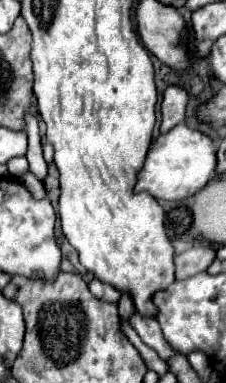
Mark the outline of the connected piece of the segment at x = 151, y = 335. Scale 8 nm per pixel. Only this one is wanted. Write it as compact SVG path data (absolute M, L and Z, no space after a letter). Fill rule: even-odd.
M137 312L133 314L131 318L131 326L135 328L135 332L139 334L139 338L149 346L153 348L163 360L169 360L173 356L177 356L177 350L173 350L167 342L165 342L165 336L161 334L161 326L155 318L141 318Z

